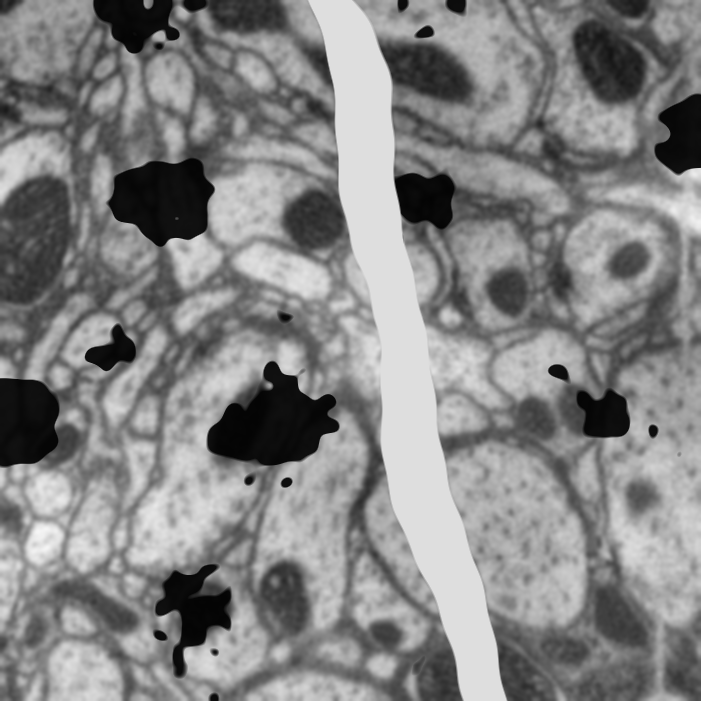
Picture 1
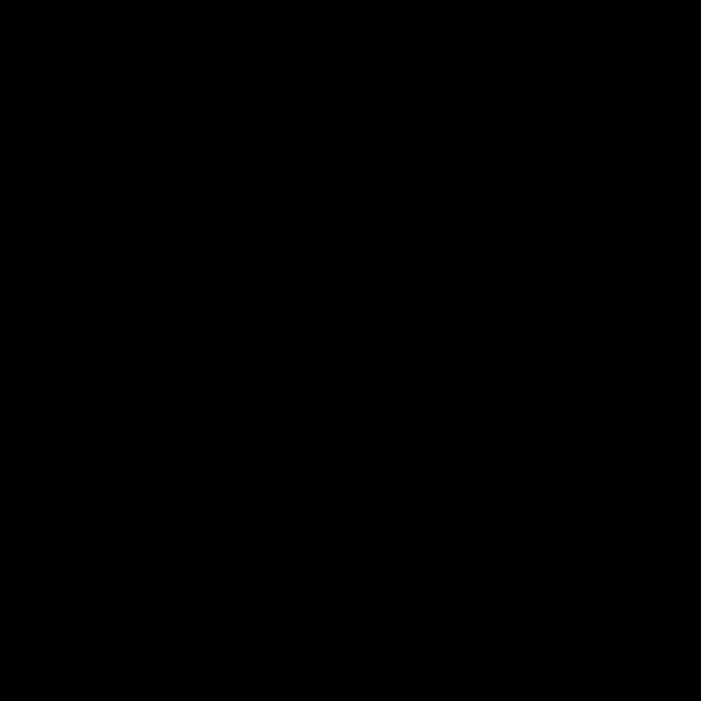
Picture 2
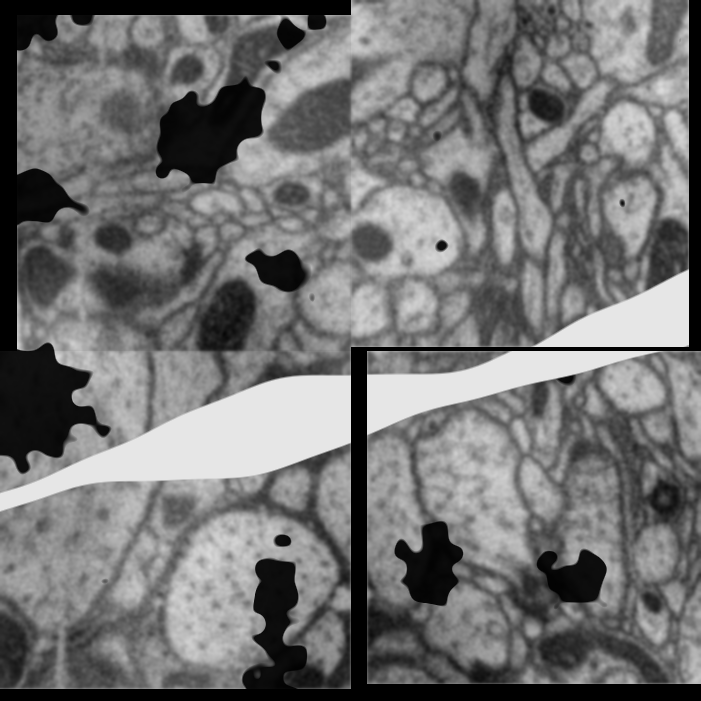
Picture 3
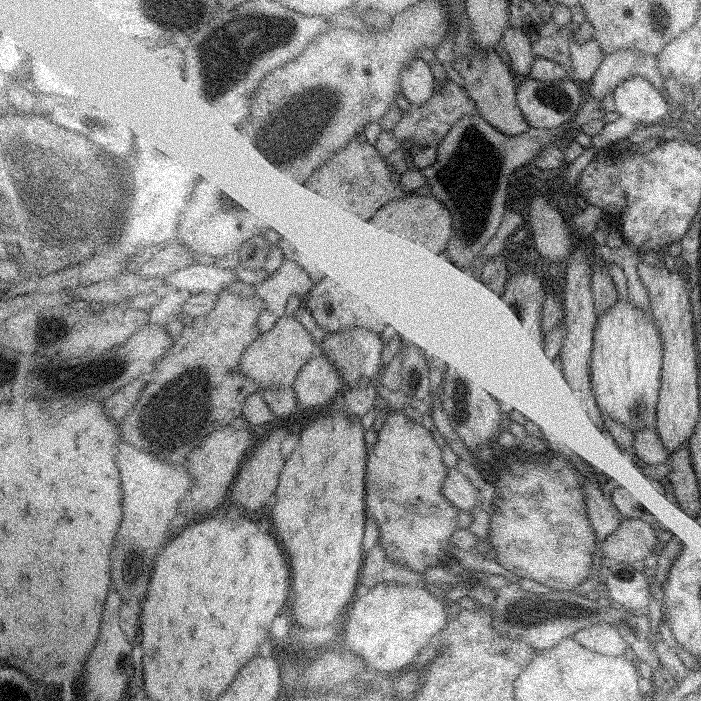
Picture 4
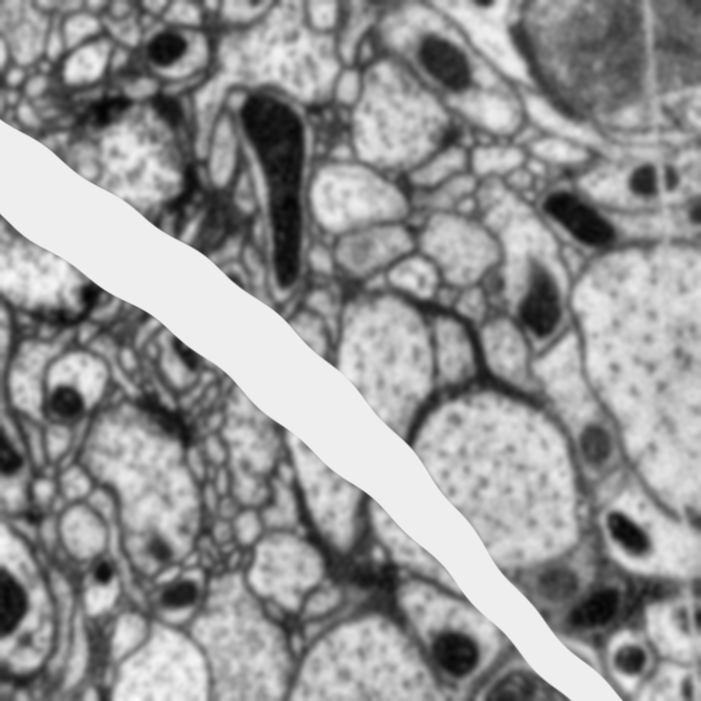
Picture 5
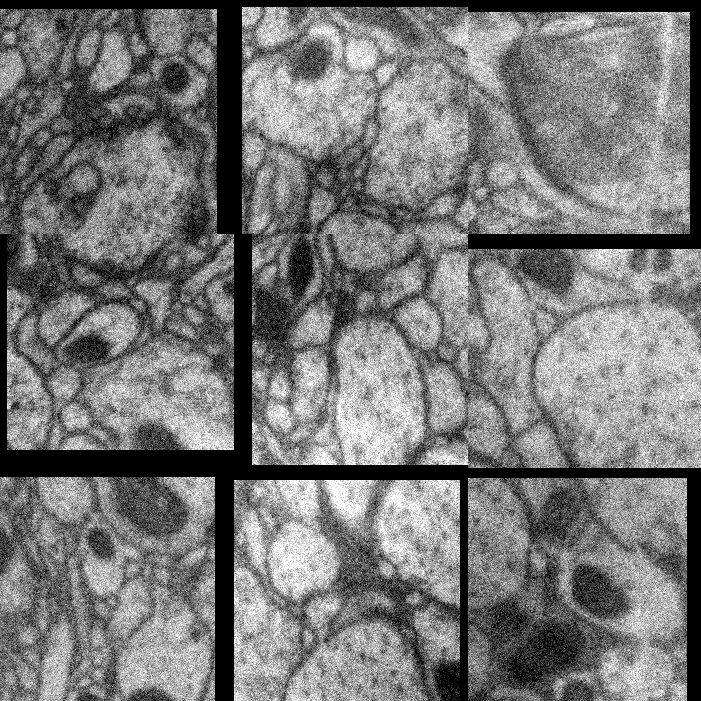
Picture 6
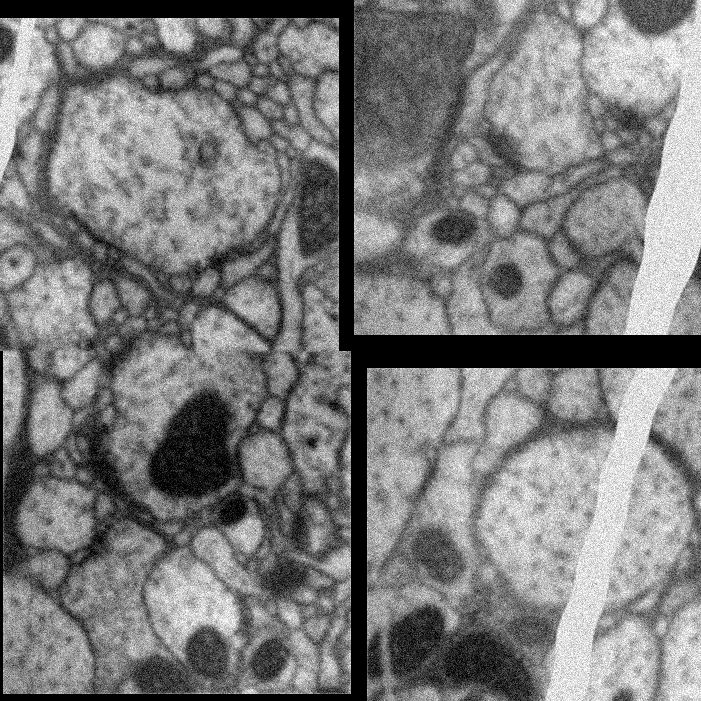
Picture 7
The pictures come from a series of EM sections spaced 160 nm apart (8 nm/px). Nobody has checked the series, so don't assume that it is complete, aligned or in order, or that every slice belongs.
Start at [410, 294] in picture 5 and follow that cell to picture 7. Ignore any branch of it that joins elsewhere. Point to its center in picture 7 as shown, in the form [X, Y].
[568, 300]

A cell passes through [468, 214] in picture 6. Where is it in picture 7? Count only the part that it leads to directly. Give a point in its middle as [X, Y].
[531, 187]

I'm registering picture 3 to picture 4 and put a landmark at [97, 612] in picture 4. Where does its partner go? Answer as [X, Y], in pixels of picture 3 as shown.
[113, 556]

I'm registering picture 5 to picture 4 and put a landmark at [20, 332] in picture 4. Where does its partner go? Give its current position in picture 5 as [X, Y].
[671, 180]

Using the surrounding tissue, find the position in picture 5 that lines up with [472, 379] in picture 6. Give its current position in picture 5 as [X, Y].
[503, 306]

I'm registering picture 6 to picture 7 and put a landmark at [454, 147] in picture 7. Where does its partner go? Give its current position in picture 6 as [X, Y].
[519, 169]

